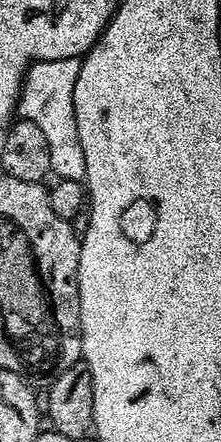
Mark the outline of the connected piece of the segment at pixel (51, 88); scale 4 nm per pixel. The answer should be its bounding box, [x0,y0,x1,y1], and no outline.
[16,58,86,180]

